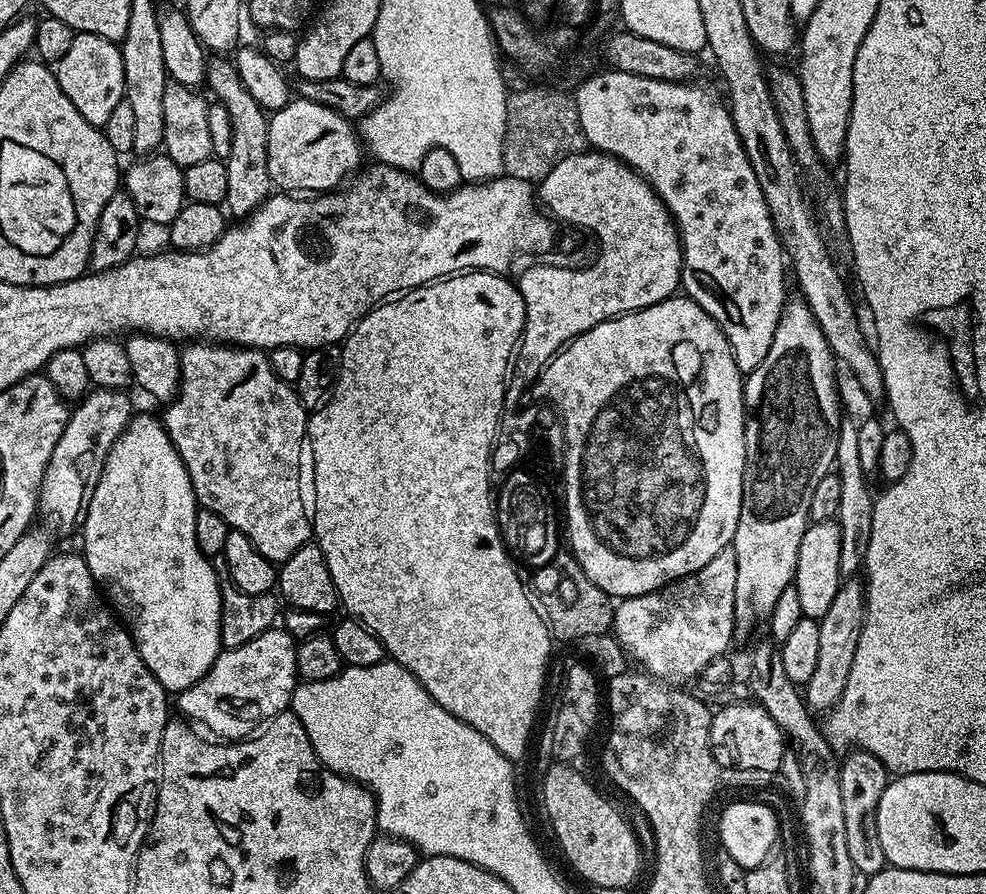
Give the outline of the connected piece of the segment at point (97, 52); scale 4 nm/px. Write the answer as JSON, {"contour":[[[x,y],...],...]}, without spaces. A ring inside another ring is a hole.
{"contour":[[[77,32],[74,46],[70,46],[66,58],[56,63],[54,71],[58,86],[62,86],[66,98],[74,102],[78,114],[82,114],[82,118],[86,118],[86,122],[95,128],[103,129],[114,106],[124,99],[124,67],[119,47],[98,34]]]}

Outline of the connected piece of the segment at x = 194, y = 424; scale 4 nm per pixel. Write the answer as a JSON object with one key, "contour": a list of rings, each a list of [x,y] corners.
{"contour":[[[219,342],[189,343],[180,354],[180,388],[165,408],[168,409],[165,410],[164,416],[162,415],[164,429],[168,432],[170,442],[178,450],[186,470],[190,474],[190,482],[199,507],[214,510],[214,514],[218,514],[218,518],[222,518],[231,531],[246,534],[246,538],[250,538],[250,542],[254,542],[258,554],[262,554],[274,562],[288,560],[303,544],[309,543],[310,537],[313,535],[312,521],[309,509],[307,507],[304,509],[304,496],[300,493],[300,454],[301,452],[303,454],[306,444],[309,413],[301,402],[299,394],[296,393],[295,387],[282,382],[282,378],[278,378],[278,374],[274,374],[267,355],[261,349],[238,348]]]}

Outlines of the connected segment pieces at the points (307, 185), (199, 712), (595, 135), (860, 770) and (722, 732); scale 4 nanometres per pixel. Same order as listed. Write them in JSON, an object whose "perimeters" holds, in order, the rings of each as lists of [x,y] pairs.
{"perimeters":[[[[303,98],[289,100],[287,106],[271,113],[268,129],[270,178],[285,193],[300,194],[305,188],[308,191],[305,193],[323,194],[339,189],[347,181],[344,179],[361,167],[362,141],[353,121],[318,102]]],[[[274,626],[242,646],[224,648],[202,679],[175,697],[179,715],[205,724],[221,741],[245,739],[255,724],[263,725],[278,713],[289,711],[288,703],[293,703],[298,692],[296,645],[290,633]]],[[[615,70],[603,71],[597,76],[592,74],[580,80],[574,89],[574,99],[584,139],[595,151],[605,152],[607,156],[613,156],[624,161],[625,164],[629,164],[639,176],[644,177],[647,184],[652,185],[656,195],[668,207],[673,220],[676,221],[676,231],[680,234],[680,247],[684,249],[684,269],[680,271],[680,283],[683,291],[691,300],[696,300],[698,306],[702,306],[702,310],[706,310],[706,314],[710,314],[710,318],[714,318],[714,322],[730,342],[740,373],[753,372],[762,362],[762,358],[766,358],[766,354],[770,350],[770,342],[774,342],[774,330],[778,330],[780,315],[790,293],[788,293],[788,284],[784,281],[784,272],[786,276],[784,245],[776,237],[774,222],[770,218],[770,210],[766,206],[762,194],[762,186],[758,186],[754,166],[750,166],[750,158],[746,158],[746,150],[736,133],[729,105],[722,99],[721,93],[719,96],[718,93],[696,84],[697,82],[666,82],[654,78],[642,78],[638,74],[626,74]]],[[[852,748],[845,756],[848,757],[843,757],[839,773],[842,811],[846,813],[846,847],[850,854],[850,862],[854,862],[857,873],[867,878],[886,867],[882,842],[878,842],[876,833],[876,811],[878,798],[882,798],[882,790],[886,790],[890,773],[888,767],[878,758],[874,758],[874,754],[870,754],[866,748]]],[[[735,702],[716,708],[712,718],[712,747],[724,752],[744,772],[776,772],[784,760],[784,731],[755,702]]]]}

